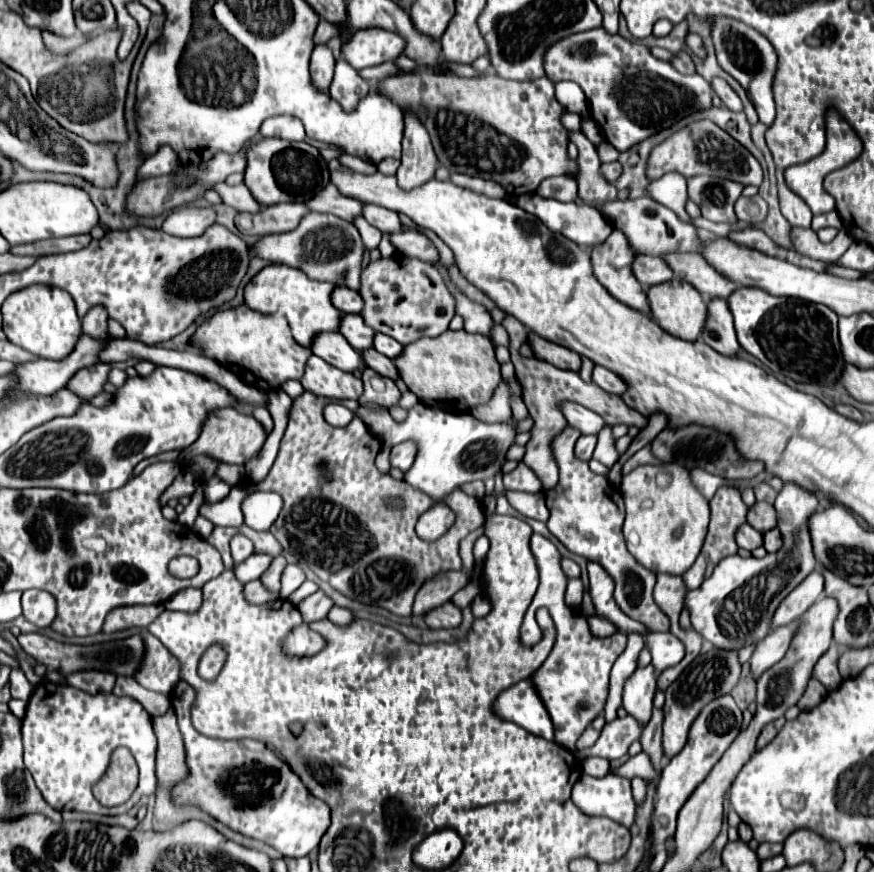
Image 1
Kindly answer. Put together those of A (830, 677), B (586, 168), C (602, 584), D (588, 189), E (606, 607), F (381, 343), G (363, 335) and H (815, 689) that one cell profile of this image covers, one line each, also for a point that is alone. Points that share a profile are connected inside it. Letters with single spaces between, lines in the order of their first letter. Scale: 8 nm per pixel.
A
B D
C E
F
G
H

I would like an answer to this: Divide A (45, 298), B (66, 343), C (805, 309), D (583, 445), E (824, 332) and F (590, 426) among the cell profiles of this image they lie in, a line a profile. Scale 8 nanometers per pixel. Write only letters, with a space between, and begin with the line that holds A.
A B
C E
D
F

